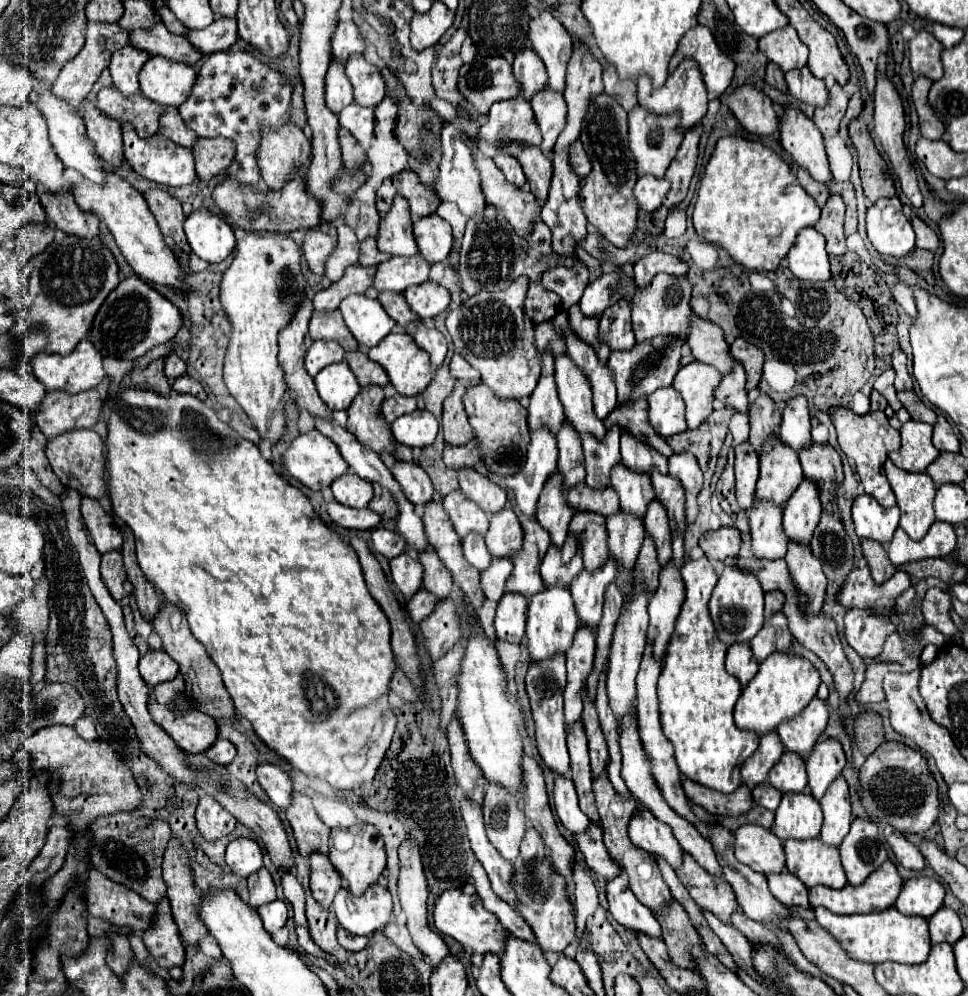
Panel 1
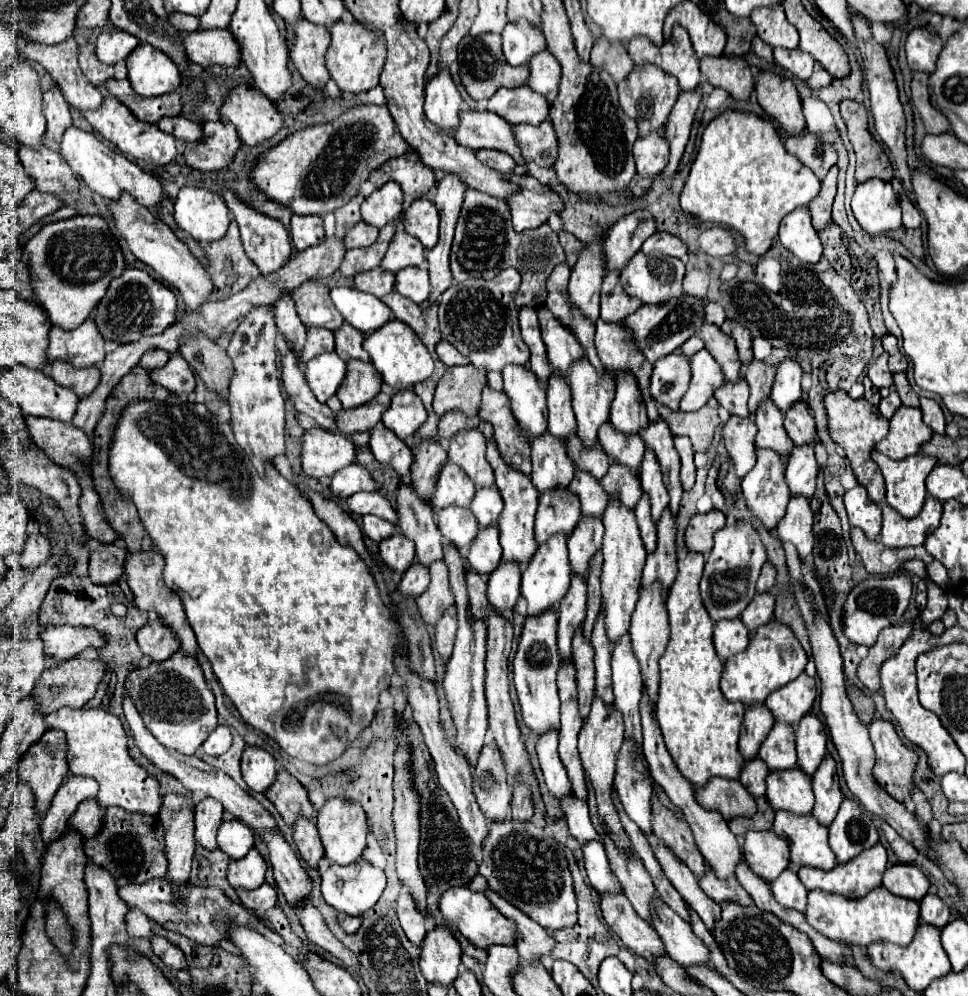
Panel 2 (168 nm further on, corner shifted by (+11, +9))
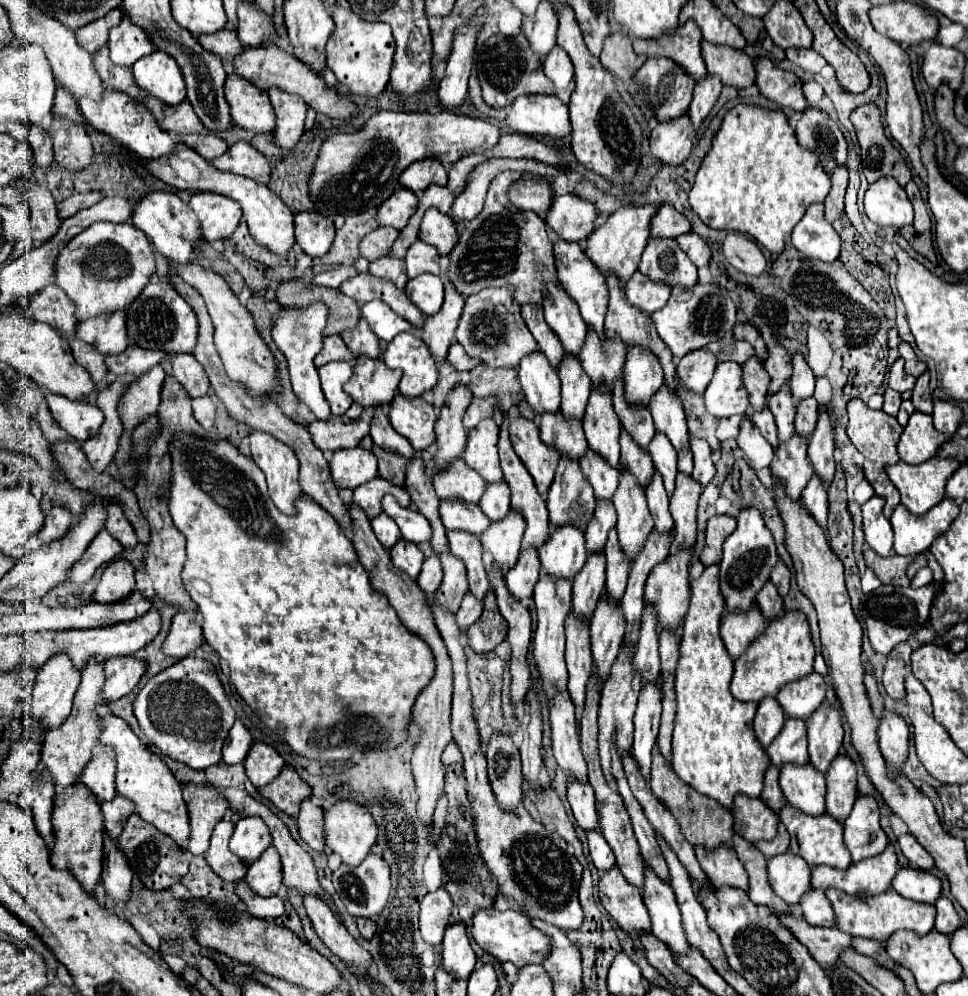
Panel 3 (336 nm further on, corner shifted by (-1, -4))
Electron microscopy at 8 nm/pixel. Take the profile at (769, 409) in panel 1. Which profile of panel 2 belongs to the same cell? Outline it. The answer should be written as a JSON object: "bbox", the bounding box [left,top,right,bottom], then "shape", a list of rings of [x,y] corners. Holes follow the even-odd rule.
{"bbox":[744,360,776,414],"shape":[[[752,360],[748,366],[744,366],[744,378],[750,384],[750,412],[754,414],[758,408],[758,402],[766,396],[770,396],[772,384],[774,384],[774,376],[776,376],[776,366],[762,362],[762,360]]]}

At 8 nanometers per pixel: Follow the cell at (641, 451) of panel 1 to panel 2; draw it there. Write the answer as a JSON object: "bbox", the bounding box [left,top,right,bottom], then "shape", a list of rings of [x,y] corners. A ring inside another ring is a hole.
{"bbox":[610,376,648,434],"shape":[[[620,376],[620,380],[616,380],[616,398],[610,408],[610,422],[624,434],[636,434],[648,424],[644,400],[640,400],[640,388],[636,388],[636,380],[632,380],[632,376]]]}

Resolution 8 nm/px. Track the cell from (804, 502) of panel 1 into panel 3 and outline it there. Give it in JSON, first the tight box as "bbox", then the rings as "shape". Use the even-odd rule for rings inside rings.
{"bbox":[808,411,836,483],"shape":[[[822,411],[818,417],[818,425],[808,439],[808,459],[814,473],[822,479],[822,483],[832,483],[836,463],[834,463],[834,433],[832,433],[832,417]]]}

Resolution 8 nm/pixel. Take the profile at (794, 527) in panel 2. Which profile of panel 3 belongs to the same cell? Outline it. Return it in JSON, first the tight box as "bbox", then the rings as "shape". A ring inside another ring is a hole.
{"bbox":[802,475,828,529],"shape":[[[814,475],[808,483],[808,489],[804,489],[802,495],[806,511],[816,519],[820,527],[826,529],[826,515],[828,515],[828,499],[826,499],[826,487],[824,483]]]}

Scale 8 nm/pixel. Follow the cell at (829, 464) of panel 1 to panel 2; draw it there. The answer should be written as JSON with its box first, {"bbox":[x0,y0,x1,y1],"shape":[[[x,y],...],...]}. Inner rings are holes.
{"bbox":[784,400,818,446],"shape":[[[802,400],[792,404],[792,408],[784,414],[784,428],[796,446],[818,442],[814,418],[810,416],[808,406]]]}

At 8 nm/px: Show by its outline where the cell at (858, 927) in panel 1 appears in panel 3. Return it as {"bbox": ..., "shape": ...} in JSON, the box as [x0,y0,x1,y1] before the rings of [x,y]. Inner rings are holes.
{"bbox":[826,887,936,943],"shape":[[[892,887],[886,893],[876,895],[876,897],[852,897],[846,893],[838,893],[836,889],[828,889],[826,897],[832,903],[832,909],[836,915],[834,927],[844,933],[850,933],[852,937],[864,937],[864,939],[884,943],[898,929],[908,929],[908,931],[914,931],[916,935],[926,935],[934,929],[936,907],[904,899]]]}

